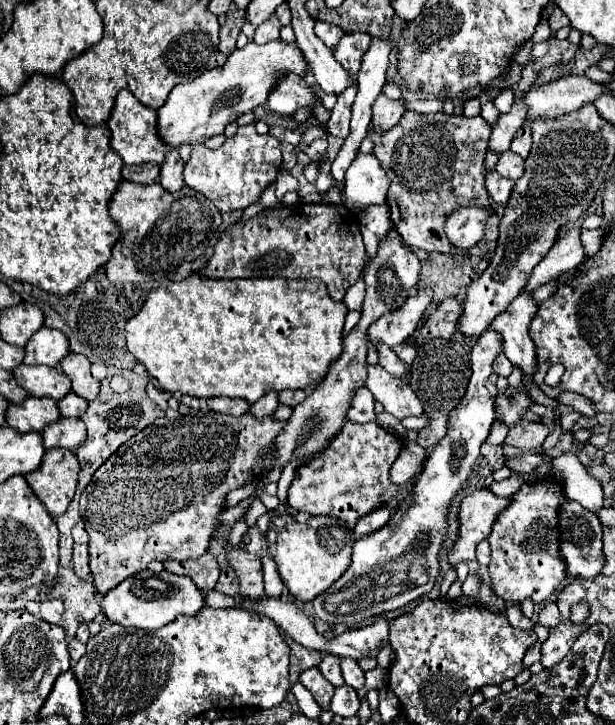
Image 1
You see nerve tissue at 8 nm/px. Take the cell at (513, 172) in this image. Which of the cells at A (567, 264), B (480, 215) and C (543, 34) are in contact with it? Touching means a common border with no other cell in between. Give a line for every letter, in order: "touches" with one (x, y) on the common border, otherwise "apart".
A: apart
B: apart
C: apart

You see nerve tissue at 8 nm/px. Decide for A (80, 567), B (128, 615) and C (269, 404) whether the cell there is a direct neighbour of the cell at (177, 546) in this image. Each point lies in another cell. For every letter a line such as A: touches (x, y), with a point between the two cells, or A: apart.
A: touches (87, 559)
B: touches (123, 580)
C: touches (258, 417)

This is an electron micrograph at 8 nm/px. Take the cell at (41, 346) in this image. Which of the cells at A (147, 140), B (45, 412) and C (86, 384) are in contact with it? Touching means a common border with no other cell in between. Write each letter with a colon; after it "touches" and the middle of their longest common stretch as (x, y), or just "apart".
A: apart
B: apart
C: touches (63, 358)

